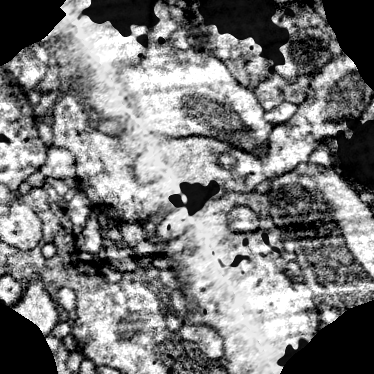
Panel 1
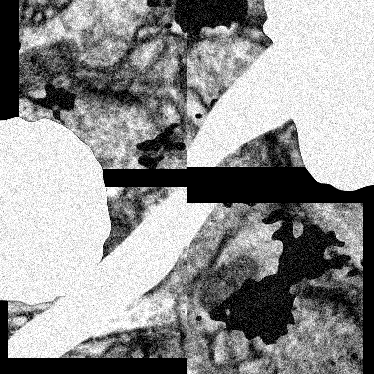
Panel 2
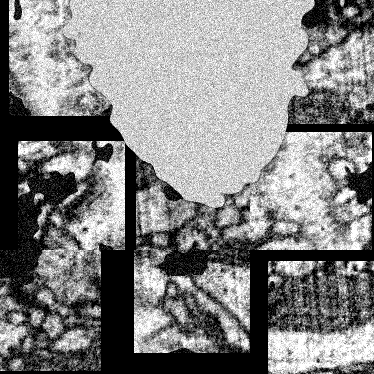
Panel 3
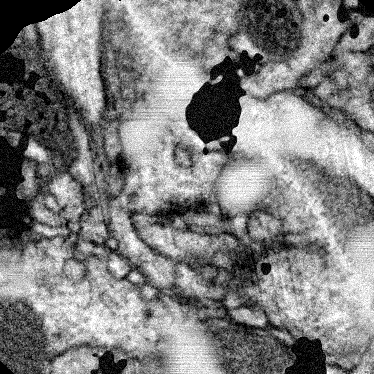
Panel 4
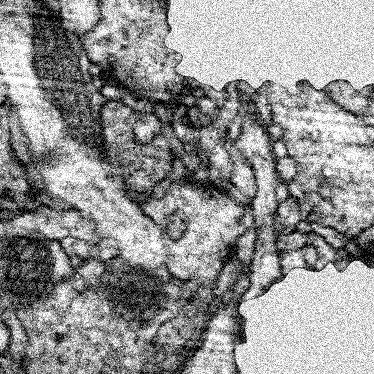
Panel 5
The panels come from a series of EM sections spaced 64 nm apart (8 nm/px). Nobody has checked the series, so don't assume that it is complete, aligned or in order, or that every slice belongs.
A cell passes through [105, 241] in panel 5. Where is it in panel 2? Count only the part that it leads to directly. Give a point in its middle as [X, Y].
[240, 340]

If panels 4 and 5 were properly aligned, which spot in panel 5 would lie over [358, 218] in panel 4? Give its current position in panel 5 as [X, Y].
[55, 59]

